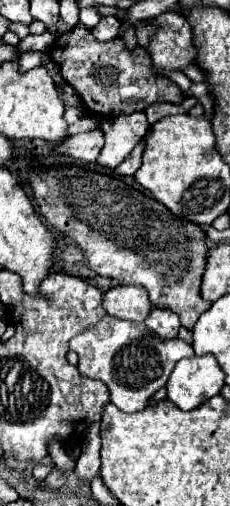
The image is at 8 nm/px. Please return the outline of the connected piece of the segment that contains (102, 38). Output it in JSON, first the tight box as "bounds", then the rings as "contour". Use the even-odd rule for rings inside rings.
{"bounds":[93,16,121,42],"contour":[[[103,16],[101,22],[93,28],[93,36],[97,42],[107,42],[119,34],[121,22],[115,16]]]}

